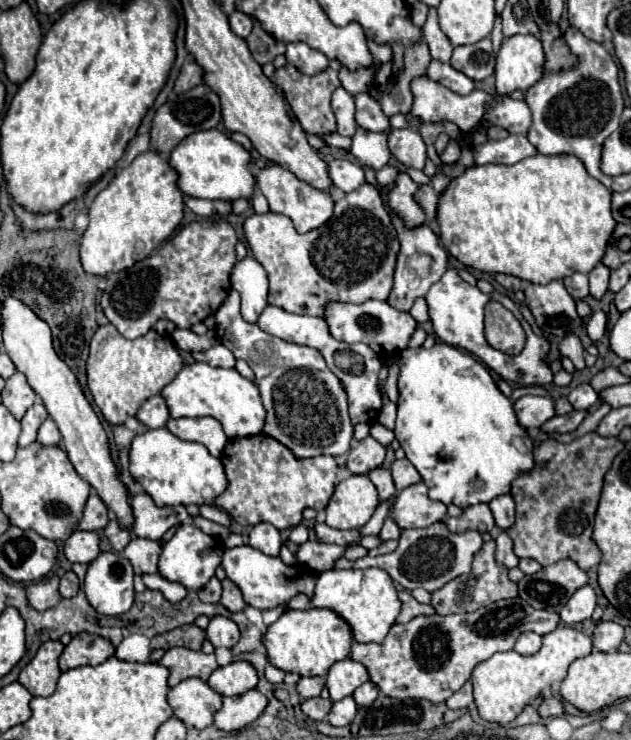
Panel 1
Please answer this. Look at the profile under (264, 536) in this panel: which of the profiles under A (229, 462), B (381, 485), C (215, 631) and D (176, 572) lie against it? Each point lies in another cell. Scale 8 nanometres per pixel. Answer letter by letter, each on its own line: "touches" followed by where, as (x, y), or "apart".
A: touches (268, 523)
B: apart
C: apart
D: apart

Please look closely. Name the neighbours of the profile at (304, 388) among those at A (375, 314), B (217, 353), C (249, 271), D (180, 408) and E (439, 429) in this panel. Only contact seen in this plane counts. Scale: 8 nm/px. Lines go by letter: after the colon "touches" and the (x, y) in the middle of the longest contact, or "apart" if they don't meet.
A: apart
B: touches (228, 349)
C: touches (240, 307)
D: touches (262, 404)
E: apart

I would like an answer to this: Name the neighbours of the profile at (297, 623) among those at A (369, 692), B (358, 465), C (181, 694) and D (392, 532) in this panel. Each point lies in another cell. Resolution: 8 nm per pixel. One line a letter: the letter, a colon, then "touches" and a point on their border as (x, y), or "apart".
A: apart
B: apart
C: apart
D: apart

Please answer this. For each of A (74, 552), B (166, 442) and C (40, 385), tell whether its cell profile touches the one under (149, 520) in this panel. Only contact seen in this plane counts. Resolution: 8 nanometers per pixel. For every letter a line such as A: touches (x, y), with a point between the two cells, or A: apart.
A: apart
B: touches (166, 505)
C: touches (131, 512)

